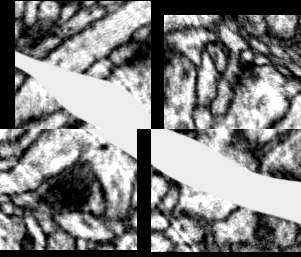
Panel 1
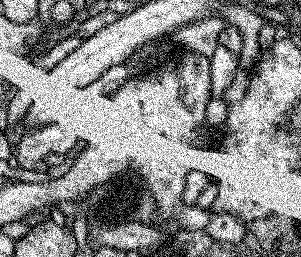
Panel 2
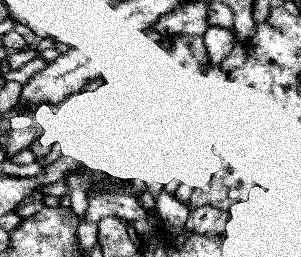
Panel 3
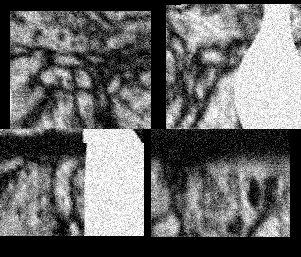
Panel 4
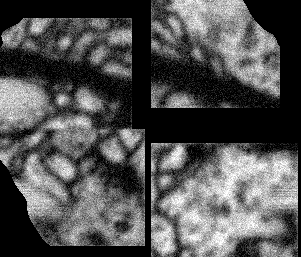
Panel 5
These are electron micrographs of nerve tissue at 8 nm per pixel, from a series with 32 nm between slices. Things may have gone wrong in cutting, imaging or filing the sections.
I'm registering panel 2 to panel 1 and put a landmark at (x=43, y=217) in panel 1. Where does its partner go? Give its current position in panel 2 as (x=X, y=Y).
(x=93, y=234)

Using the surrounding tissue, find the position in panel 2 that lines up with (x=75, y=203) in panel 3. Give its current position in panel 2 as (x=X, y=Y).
(x=76, y=225)

